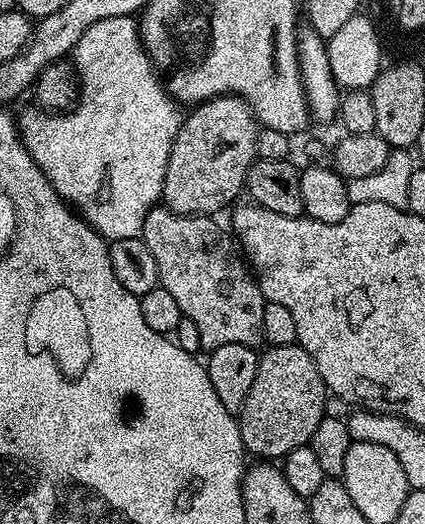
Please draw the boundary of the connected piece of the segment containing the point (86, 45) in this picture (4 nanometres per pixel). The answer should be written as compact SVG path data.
M113 16L109 20L97 20L97 24L85 28L85 36L81 36L81 40L77 40L73 51L73 65L79 79L79 97L73 109L70 112L48 112L42 108L25 111L23 115L18 115L17 118L19 137L23 139L23 147L29 152L29 156L33 156L37 168L41 168L41 172L49 180L49 184L53 184L53 188L59 193L59 197L108 243L140 237L145 224L145 216L151 211L152 206L156 205L163 197L169 152L175 143L181 121L180 107L175 99L168 94L164 79L157 73L151 57L144 50L143 41L139 39L139 23L132 16Z

